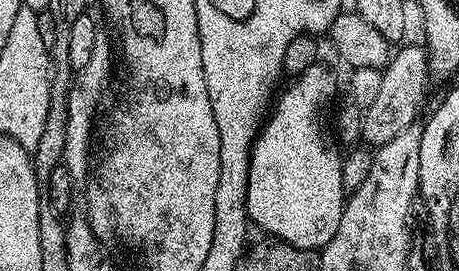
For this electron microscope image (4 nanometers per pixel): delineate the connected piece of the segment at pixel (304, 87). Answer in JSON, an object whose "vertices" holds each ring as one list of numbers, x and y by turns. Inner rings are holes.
{"vertices":[[322,65,308,67,297,75,295,86,277,95,274,115,272,110,254,140,248,168,247,219,266,233,263,235,301,250,321,251,336,236,348,197,342,188,343,155,334,151,333,141,326,142,322,127,322,109,333,100,338,82]]}

